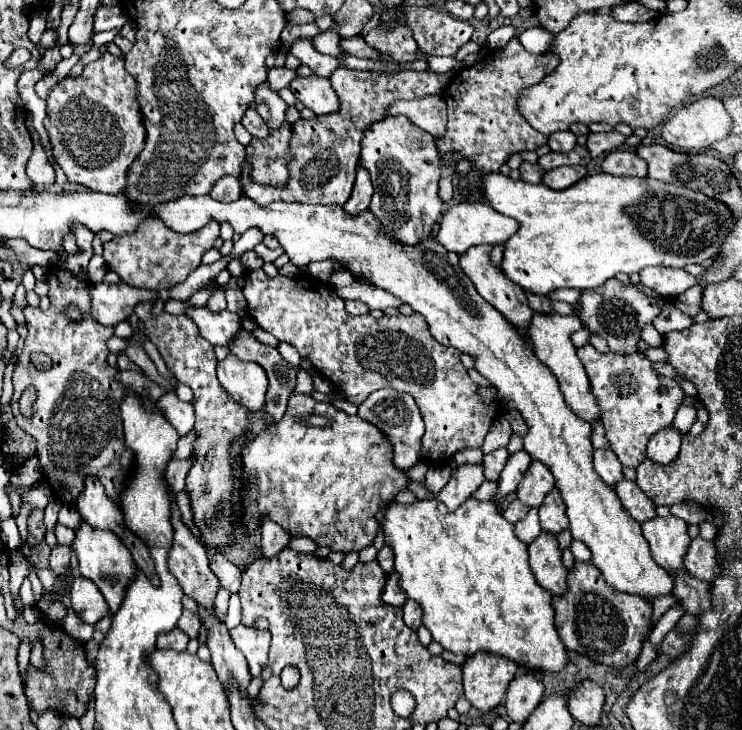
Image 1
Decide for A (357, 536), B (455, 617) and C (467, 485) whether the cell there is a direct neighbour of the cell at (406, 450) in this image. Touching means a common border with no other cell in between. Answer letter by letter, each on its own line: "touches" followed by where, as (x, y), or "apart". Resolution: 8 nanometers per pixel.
A: touches (387, 439)
B: apart
C: apart

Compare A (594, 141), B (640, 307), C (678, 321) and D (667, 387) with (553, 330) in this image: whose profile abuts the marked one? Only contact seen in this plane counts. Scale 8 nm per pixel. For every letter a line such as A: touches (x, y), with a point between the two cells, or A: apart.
A: apart
B: touches (580, 318)
C: apart
D: touches (590, 383)

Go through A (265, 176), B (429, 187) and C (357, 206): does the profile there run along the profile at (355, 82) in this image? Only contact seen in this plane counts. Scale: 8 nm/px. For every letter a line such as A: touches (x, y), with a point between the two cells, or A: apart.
A: touches (285, 165)
B: touches (363, 136)
C: touches (353, 185)

